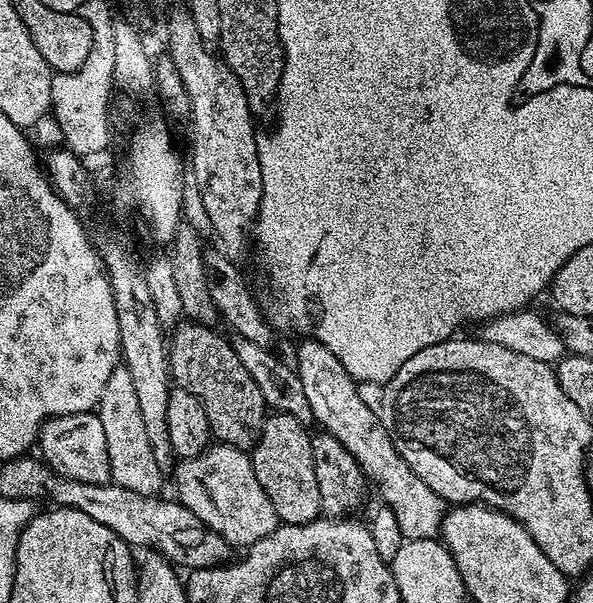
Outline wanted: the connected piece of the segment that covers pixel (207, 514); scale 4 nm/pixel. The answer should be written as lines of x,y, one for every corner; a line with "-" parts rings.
219,443
190,460
179,459
173,469
177,499
188,510
216,530
232,546
249,546
272,534
280,521
268,494
256,482
254,467
245,451

